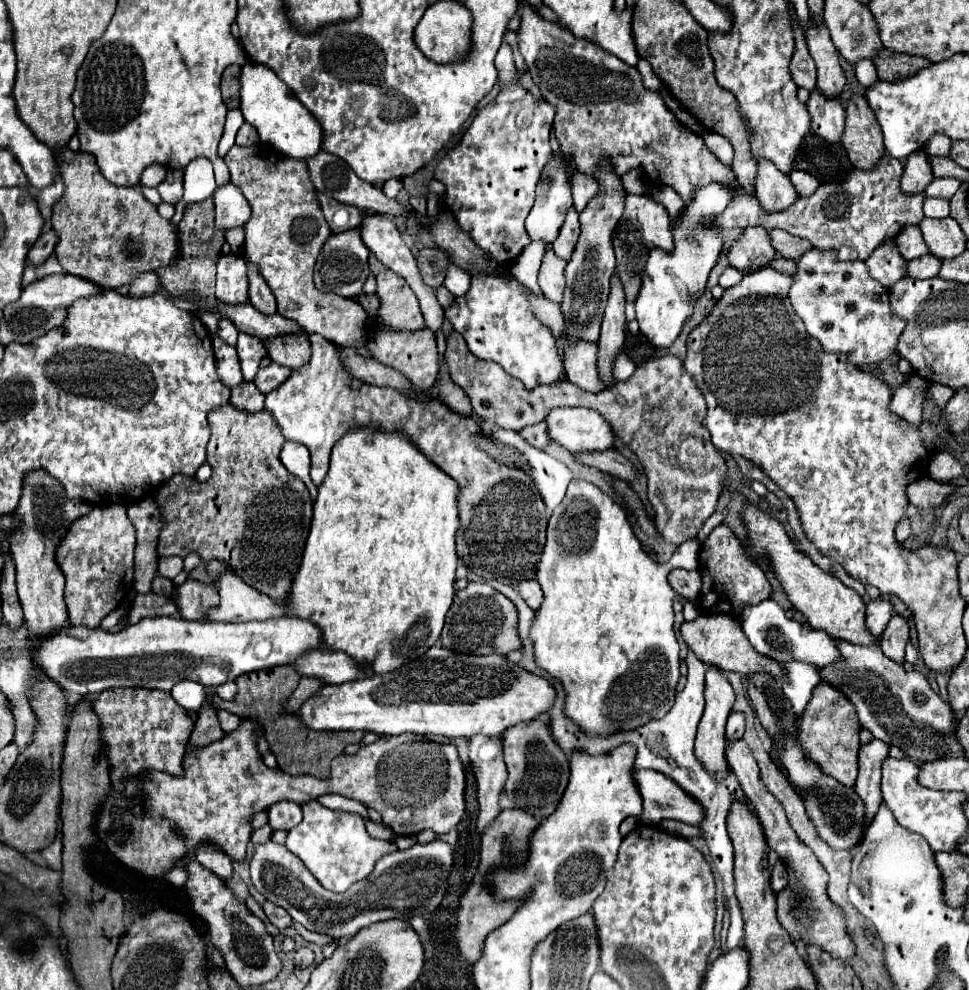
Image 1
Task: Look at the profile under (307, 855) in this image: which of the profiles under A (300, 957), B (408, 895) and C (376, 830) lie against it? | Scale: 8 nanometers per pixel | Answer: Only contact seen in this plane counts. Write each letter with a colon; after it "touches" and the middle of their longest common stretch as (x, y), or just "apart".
A: apart
B: touches (320, 883)
C: touches (373, 836)

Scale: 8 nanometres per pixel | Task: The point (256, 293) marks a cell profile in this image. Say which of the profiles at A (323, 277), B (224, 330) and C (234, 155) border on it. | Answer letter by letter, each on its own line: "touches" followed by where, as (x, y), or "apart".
A: apart
B: apart
C: touches (265, 283)

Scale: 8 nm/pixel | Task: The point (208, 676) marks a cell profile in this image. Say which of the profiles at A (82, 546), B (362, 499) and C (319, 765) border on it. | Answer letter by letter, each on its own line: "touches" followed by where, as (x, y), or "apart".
A: touches (85, 626)
B: touches (272, 618)
C: touches (262, 669)

